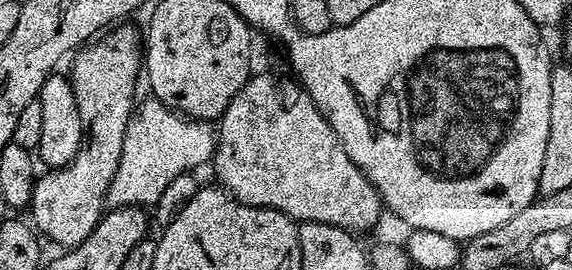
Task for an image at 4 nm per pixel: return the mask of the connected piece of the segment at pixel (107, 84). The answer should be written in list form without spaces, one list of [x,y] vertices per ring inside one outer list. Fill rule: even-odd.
[[[117,25],[112,28],[108,33],[102,34],[100,37],[94,38],[92,41],[85,44],[84,47],[80,48],[72,56],[71,64],[73,63],[73,72],[68,72],[67,78],[70,83],[73,84],[73,92],[75,93],[75,105],[79,105],[79,117],[81,118],[81,124],[85,126],[85,137],[81,141],[81,148],[79,153],[75,153],[72,163],[68,167],[59,167],[56,169],[46,170],[45,176],[38,178],[33,184],[33,197],[31,200],[31,212],[33,211],[33,219],[31,218],[31,223],[34,228],[46,240],[50,239],[53,243],[58,243],[58,248],[68,249],[71,247],[77,247],[83,240],[89,236],[95,229],[95,225],[101,220],[103,212],[107,207],[107,196],[109,194],[109,186],[111,181],[115,177],[115,169],[119,169],[119,157],[123,153],[123,133],[127,133],[127,125],[129,124],[129,118],[133,116],[135,110],[135,98],[133,99],[133,94],[137,91],[137,75],[142,74],[143,71],[143,35],[139,30],[136,31],[133,27],[125,27],[129,25]]]

